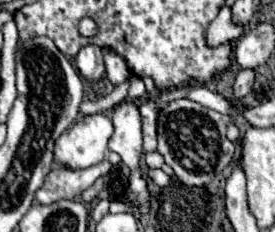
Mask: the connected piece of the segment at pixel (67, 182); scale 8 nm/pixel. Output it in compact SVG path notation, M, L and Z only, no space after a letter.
M104 160L92 168L86 170L68 170L54 166L50 174L44 178L44 184L34 194L34 202L38 204L54 204L58 200L72 200L78 194L82 194L88 186L94 184L94 180L102 174L110 172L110 162Z

